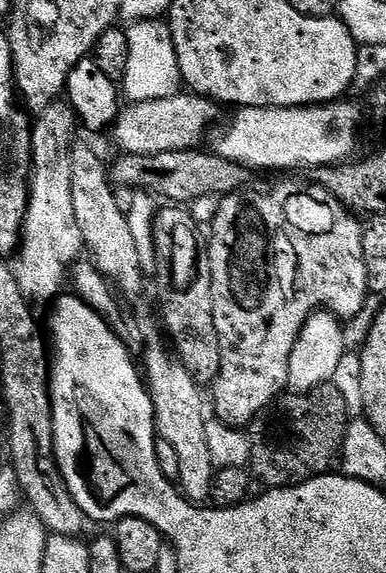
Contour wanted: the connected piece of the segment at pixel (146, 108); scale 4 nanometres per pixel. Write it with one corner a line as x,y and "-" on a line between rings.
180,92
169,98
128,103
120,111
113,130
119,137
118,151
124,155
155,155
194,150
202,145
207,130
218,120
220,110
220,105
210,98
190,92

